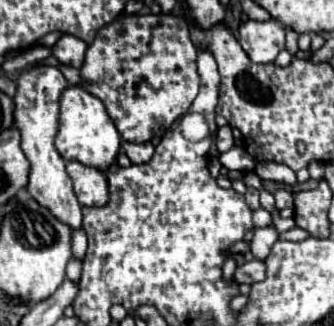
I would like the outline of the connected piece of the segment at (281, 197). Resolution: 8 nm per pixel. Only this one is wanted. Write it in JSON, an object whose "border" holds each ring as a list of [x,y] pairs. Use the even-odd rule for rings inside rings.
{"border":[[[278,189],[278,191],[274,193],[274,199],[276,199],[276,209],[292,207],[292,203],[294,203],[292,193],[290,193],[290,191],[286,191],[286,189]]]}

